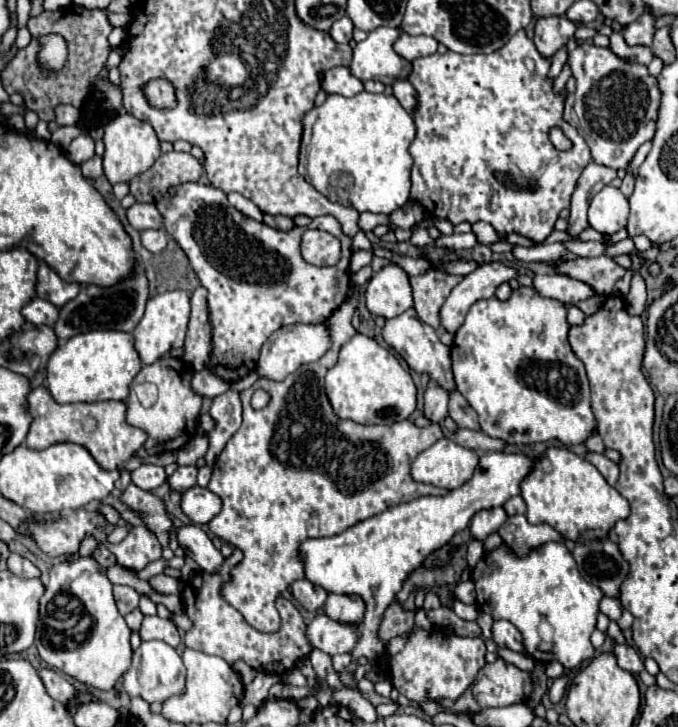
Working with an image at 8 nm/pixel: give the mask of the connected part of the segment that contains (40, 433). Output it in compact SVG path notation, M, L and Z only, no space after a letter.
M34 387L28 393L28 413L32 417L30 431L24 445L40 451L54 443L76 443L90 451L102 469L120 469L146 441L146 433L126 423L126 405L122 401L96 401L96 403L56 403L46 387Z

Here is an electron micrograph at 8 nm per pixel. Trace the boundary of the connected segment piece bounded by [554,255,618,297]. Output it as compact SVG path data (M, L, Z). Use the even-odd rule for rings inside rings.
M602 255L596 259L576 259L576 261L560 261L554 265L556 273L568 275L576 281L582 281L592 287L596 297L606 297L612 293L618 281L618 265Z

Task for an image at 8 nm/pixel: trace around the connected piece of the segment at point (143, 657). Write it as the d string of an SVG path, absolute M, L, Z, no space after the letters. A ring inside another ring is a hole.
M144 641L132 657L132 667L124 673L124 689L134 699L140 697L148 703L164 703L168 697L176 697L184 693L184 681L186 681L186 667L170 645L164 641Z

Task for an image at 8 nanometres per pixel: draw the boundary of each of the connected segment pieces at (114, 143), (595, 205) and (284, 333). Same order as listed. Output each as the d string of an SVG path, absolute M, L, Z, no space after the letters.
M120 113L114 119L110 119L110 123L104 129L104 145L106 145L104 175L108 177L108 181L112 185L128 183L136 175L148 171L160 155L160 141L158 141L152 125L138 121L136 117L130 117L128 113Z
M606 185L600 193L594 195L588 207L588 221L600 233L614 235L626 227L628 221L628 199L620 189Z
M302 323L286 325L282 329L274 331L262 345L260 355L256 359L256 373L260 377L272 379L272 381L282 381L286 375L294 373L300 365L318 361L326 353L326 349L330 349L330 335L326 333L324 323L320 323L320 325L302 325Z

